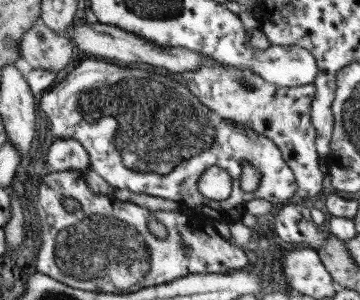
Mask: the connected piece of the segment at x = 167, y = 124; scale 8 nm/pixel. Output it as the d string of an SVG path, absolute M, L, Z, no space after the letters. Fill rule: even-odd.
M85 58L66 74L62 82L37 96L36 104L48 118L54 139L72 138L80 143L89 158L89 166L113 186L116 194L136 192L160 196L179 202L185 208L198 210L205 219L214 220L217 224L238 221L246 212L245 203L252 198L284 205L290 202L292 195L295 196L295 178L272 141L244 124L221 119L199 98L180 86L176 78L168 78L168 74L148 74L148 70L136 70L136 66L117 66L112 61ZM242 162L252 164L262 174L258 187L250 193L242 191L238 184ZM211 166L225 170L231 178L231 193L227 199L210 200L198 192L197 180Z

